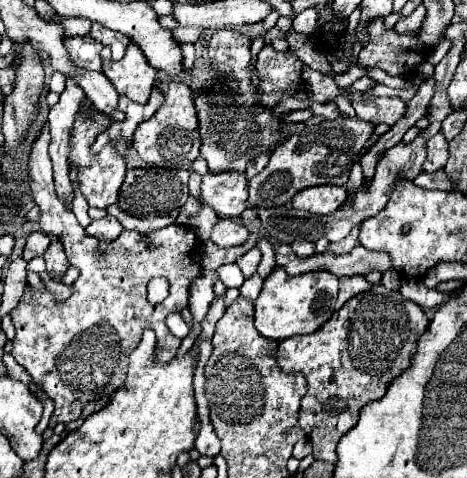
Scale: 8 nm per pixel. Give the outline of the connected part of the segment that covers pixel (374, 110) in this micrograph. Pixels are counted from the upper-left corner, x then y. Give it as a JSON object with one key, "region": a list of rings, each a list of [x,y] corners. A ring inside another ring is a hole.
{"region":[[[353,98],[353,110],[361,120],[393,126],[405,114],[405,102],[399,98]]]}

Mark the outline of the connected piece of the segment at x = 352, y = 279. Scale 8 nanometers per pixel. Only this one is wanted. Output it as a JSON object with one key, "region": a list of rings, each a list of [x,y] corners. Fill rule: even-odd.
{"region":[[[343,276],[339,278],[339,298],[335,304],[335,310],[339,310],[349,298],[367,292],[371,288],[371,282],[365,280],[365,276]]]}

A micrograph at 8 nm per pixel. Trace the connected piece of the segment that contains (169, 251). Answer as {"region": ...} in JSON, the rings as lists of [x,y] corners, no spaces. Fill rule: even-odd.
{"region":[[[45,128],[31,150],[31,194],[41,208],[41,230],[61,240],[69,264],[77,266],[81,276],[73,284],[73,296],[67,302],[55,302],[51,292],[39,292],[33,286],[25,288],[19,306],[11,312],[17,330],[11,354],[55,402],[49,424],[53,428],[59,422],[69,424],[77,420],[87,402],[111,396],[123,386],[127,358],[137,348],[145,328],[155,330],[159,361],[167,362],[177,354],[181,340],[169,332],[165,318],[169,312],[181,312],[187,306],[189,286],[201,272],[201,244],[191,228],[177,224],[155,230],[149,236],[125,230],[115,242],[99,242],[87,236],[75,214],[55,196],[47,146],[49,130]],[[155,276],[165,276],[171,282],[171,294],[163,304],[151,306],[147,302],[147,282]]]}

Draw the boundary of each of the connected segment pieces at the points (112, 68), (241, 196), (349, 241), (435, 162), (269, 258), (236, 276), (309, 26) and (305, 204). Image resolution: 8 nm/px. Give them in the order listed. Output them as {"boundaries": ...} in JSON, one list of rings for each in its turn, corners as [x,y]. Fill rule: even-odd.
{"boundaries":[[[[131,44],[131,48],[127,48],[127,54],[123,56],[123,60],[119,60],[119,62],[113,62],[107,48],[103,48],[101,60],[103,60],[101,72],[111,80],[111,84],[117,88],[117,92],[121,96],[127,96],[129,100],[133,100],[137,104],[147,104],[157,70],[153,70],[149,66],[149,62],[143,56],[143,52],[139,50],[139,46]]],[[[241,172],[207,174],[201,182],[205,204],[209,204],[221,218],[241,216],[247,208],[249,180]]],[[[351,228],[351,232],[339,242],[339,244],[329,244],[333,252],[351,252],[359,244],[359,228]]],[[[437,132],[435,136],[431,136],[427,142],[427,158],[423,162],[423,172],[437,172],[445,166],[447,162],[447,156],[449,156],[449,146],[447,146],[447,140],[443,136],[443,132]]],[[[263,238],[263,240],[259,240],[259,250],[261,250],[261,254],[263,254],[263,258],[261,258],[261,262],[259,262],[259,266],[257,266],[257,274],[261,276],[261,278],[267,278],[273,270],[275,270],[275,254],[273,254],[273,248],[271,248],[271,244]]],[[[225,264],[221,268],[215,270],[219,280],[227,286],[227,288],[239,288],[243,284],[243,274],[241,274],[241,268],[237,264]]],[[[308,8],[293,19],[293,29],[297,33],[311,35],[317,27],[317,18],[316,10],[313,8]]],[[[315,186],[315,188],[305,188],[303,192],[297,192],[291,204],[295,210],[331,214],[345,200],[347,200],[347,192],[343,186]]]]}

